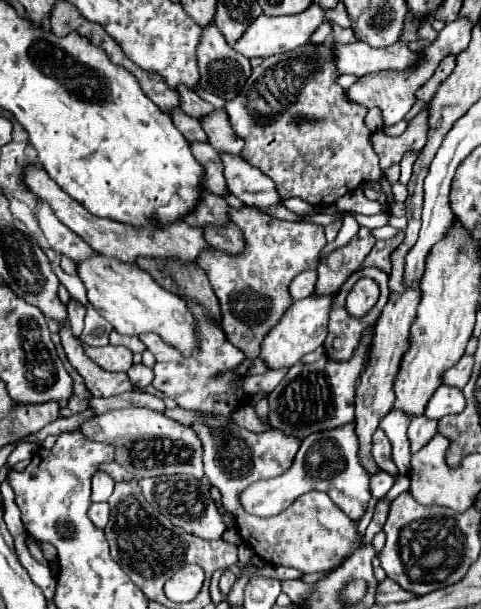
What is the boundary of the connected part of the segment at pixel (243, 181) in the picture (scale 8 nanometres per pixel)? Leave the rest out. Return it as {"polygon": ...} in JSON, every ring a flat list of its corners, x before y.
{"polygon":[[222,154,220,158,224,162,224,176,228,182,228,190,236,198,240,198,246,206,266,210,282,204,282,198,276,192,276,186,258,168,250,166,246,160,238,156]]}

